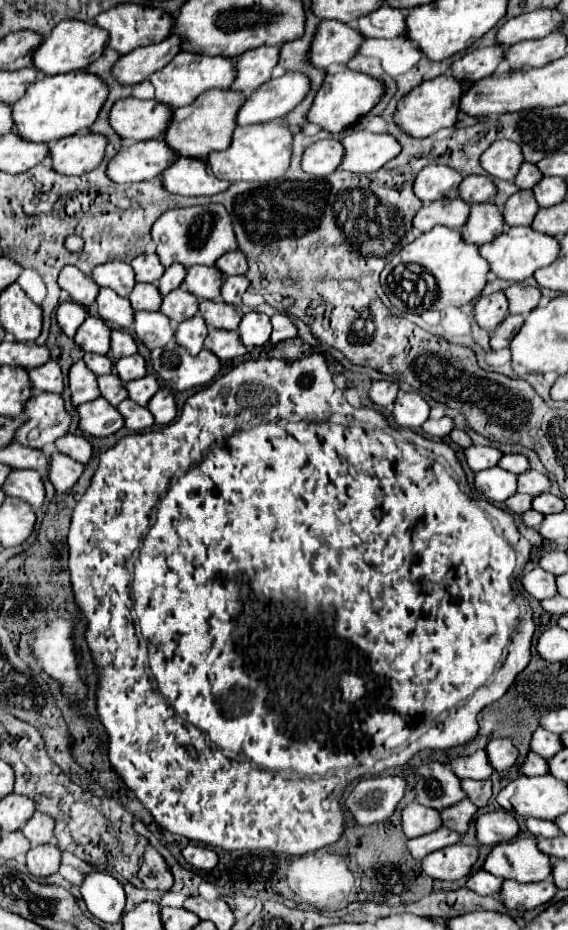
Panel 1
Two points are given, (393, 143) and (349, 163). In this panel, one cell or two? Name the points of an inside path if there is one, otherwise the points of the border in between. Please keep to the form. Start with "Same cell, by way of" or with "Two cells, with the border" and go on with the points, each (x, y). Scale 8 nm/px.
Same cell, by way of (351, 162)

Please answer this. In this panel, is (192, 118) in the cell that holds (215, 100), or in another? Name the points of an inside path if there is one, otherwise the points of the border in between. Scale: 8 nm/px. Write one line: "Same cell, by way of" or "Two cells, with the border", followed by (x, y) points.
Same cell, by way of (209, 115)

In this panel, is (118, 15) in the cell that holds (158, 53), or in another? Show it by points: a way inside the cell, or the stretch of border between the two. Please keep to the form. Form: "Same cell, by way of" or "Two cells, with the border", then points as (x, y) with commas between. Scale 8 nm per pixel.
Two cells, with the border (122, 55), (128, 54), (140, 47), (162, 42), (172, 33)

